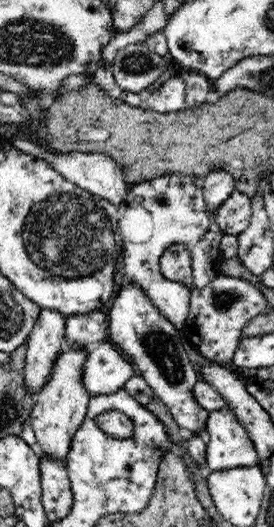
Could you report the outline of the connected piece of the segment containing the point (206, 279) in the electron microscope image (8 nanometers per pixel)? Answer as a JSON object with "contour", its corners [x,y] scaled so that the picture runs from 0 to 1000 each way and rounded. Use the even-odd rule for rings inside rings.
{"contour":[[[653,326],[580,334],[562,342],[485,349],[434,387],[438,444],[449,455],[449,497],[456,535],[489,537],[540,560],[591,600],[646,624],[668,622],[690,598],[697,550],[745,546],[788,522],[825,490],[803,459],[818,444],[803,427],[752,400],[741,361],[708,349],[712,336]],[[635,461],[679,465],[693,476],[701,537],[657,539],[599,528],[580,490],[606,471]]]}

